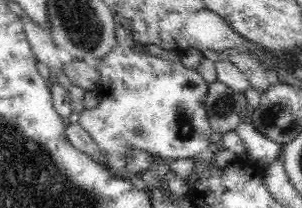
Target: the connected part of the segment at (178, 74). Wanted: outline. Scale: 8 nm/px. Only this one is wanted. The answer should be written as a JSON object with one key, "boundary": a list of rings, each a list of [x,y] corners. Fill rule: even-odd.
{"boundary":[[[117,44],[109,53],[93,62],[100,74],[100,86],[107,92],[103,101],[95,107],[80,113],[78,122],[93,142],[97,144],[101,154],[105,156],[105,168],[111,175],[119,178],[125,172],[127,154],[135,149],[146,151],[162,159],[195,158],[207,151],[211,126],[205,114],[205,99],[207,99],[208,84],[201,79],[196,70],[189,69],[181,62],[164,61],[141,50],[140,53],[129,47]]]}

